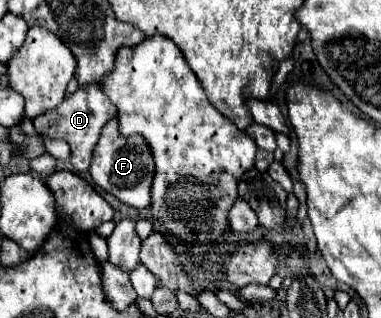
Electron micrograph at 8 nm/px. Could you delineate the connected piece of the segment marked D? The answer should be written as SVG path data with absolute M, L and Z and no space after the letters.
M87 84L87 86L79 86L73 94L67 94L57 108L49 110L41 118L35 118L33 126L35 126L37 134L41 134L41 136L65 140L71 146L71 164L73 164L73 168L77 172L87 172L93 148L95 148L95 144L99 140L99 134L101 134L101 128L111 118L115 118L115 114L117 114L117 108L99 90L99 86L97 84Z

